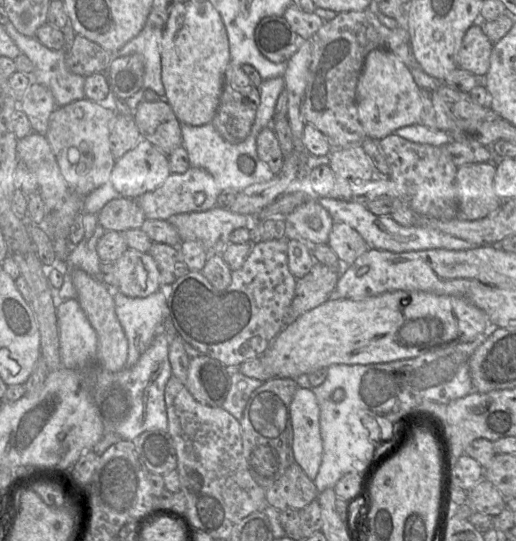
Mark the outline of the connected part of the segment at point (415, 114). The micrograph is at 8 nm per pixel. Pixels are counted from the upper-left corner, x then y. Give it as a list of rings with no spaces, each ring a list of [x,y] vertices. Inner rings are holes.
[[[383,48],[370,51],[356,88],[359,121],[366,138],[379,141],[399,128],[420,124],[423,110],[420,91],[408,67],[395,54]]]

